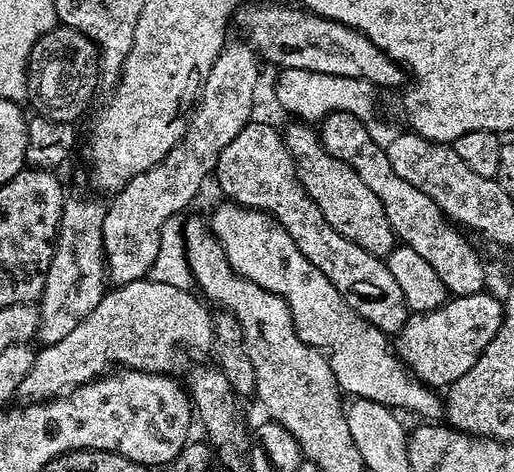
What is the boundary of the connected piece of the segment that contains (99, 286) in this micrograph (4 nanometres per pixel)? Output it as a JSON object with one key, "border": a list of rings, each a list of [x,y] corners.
{"border":[[[74,197],[62,206],[62,221],[58,224],[58,240],[54,243],[52,263],[44,283],[38,306],[37,340],[43,346],[56,343],[76,327],[100,303],[108,289],[106,253],[102,250],[102,228],[106,205],[90,197]]]}

